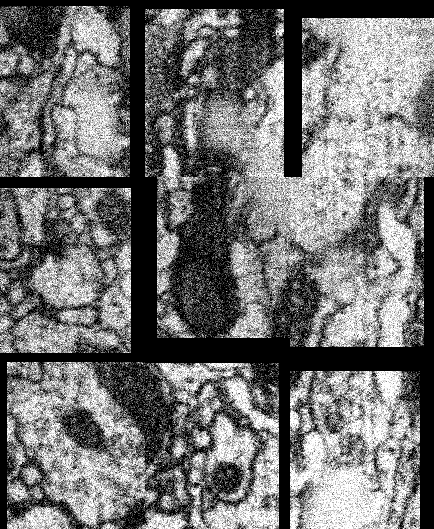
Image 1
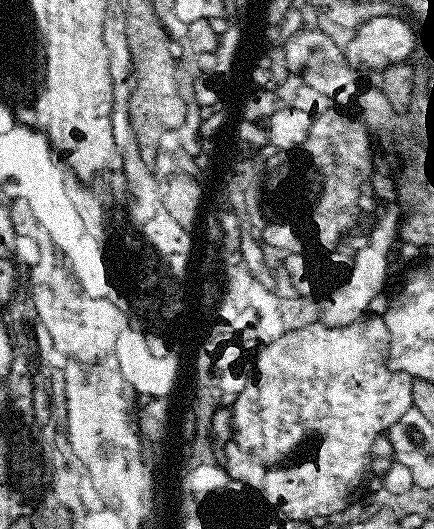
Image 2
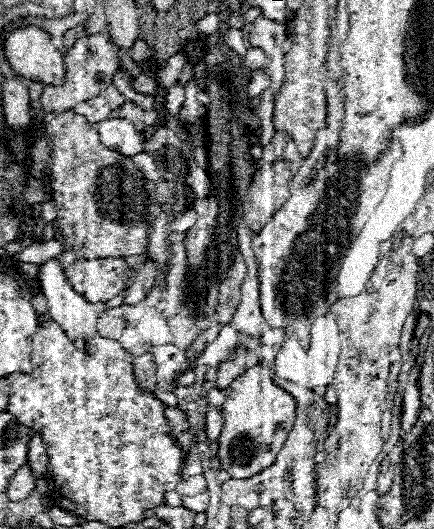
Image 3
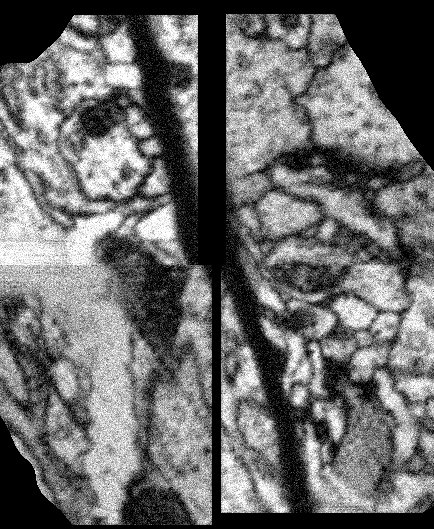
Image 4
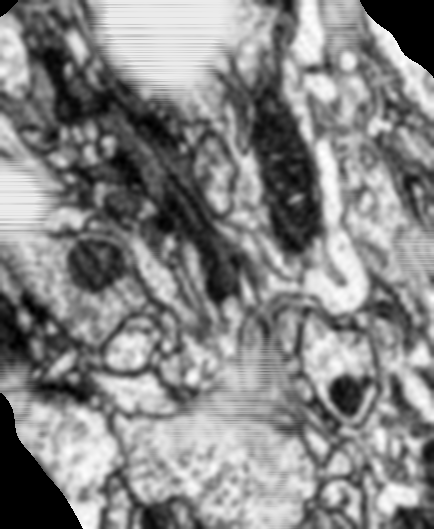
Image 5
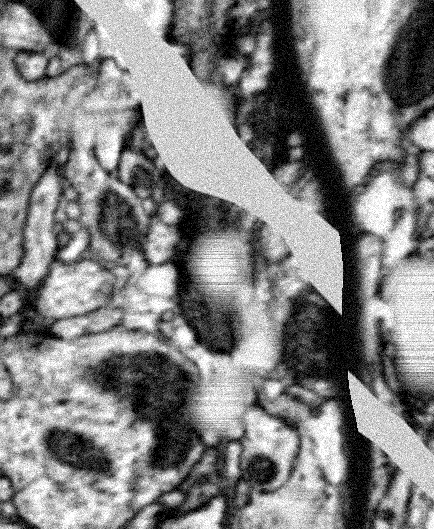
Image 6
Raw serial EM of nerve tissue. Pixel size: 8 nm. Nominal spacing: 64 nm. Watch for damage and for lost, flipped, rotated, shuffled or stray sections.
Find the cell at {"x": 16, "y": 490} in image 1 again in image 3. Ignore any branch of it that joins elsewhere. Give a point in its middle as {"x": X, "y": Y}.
{"x": 23, "y": 485}

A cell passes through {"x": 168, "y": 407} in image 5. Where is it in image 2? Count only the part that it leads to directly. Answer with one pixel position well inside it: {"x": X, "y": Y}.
{"x": 363, "y": 284}

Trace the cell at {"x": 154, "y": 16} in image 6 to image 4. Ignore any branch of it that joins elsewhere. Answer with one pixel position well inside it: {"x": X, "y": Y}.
{"x": 419, "y": 389}

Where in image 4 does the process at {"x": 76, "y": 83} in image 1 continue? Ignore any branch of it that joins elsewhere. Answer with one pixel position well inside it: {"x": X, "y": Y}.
{"x": 361, "y": 364}

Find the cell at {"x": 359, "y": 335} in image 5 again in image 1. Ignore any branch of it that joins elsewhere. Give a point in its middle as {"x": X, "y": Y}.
{"x": 230, "y": 460}

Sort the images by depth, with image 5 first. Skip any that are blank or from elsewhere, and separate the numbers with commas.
5, 3, 2, 4, 6, 1

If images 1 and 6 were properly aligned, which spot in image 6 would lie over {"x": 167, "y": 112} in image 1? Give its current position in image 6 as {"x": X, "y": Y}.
{"x": 221, "y": 82}

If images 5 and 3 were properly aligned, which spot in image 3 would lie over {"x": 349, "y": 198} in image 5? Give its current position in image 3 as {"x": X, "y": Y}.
{"x": 363, "y": 289}

